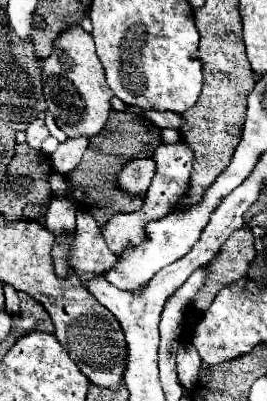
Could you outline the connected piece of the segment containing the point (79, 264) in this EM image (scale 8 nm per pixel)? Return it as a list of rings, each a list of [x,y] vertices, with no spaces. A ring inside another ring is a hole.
[[[86,209],[76,211],[76,243],[72,247],[70,263],[80,273],[106,271],[116,263],[118,257],[108,253],[108,247],[100,235],[100,227],[92,213]]]

